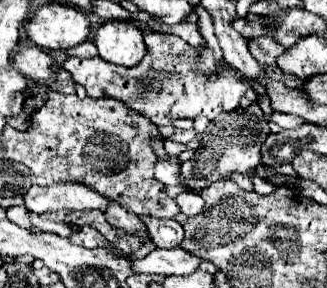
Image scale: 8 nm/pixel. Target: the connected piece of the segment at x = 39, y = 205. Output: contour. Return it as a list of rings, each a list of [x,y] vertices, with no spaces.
[[[58,182],[52,186],[30,186],[24,194],[24,206],[28,212],[58,212],[58,210],[92,210],[106,208],[106,196],[92,192],[84,184]]]

